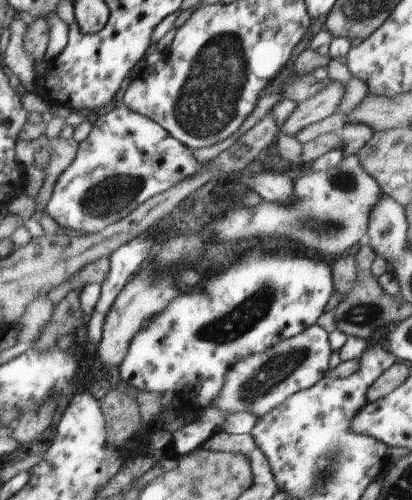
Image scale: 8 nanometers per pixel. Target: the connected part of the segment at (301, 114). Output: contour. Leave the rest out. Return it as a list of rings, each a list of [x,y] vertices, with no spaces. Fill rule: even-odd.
[[[332,80],[320,94],[300,103],[294,114],[282,124],[282,132],[295,137],[303,128],[335,114],[343,97],[344,87],[340,82]]]

